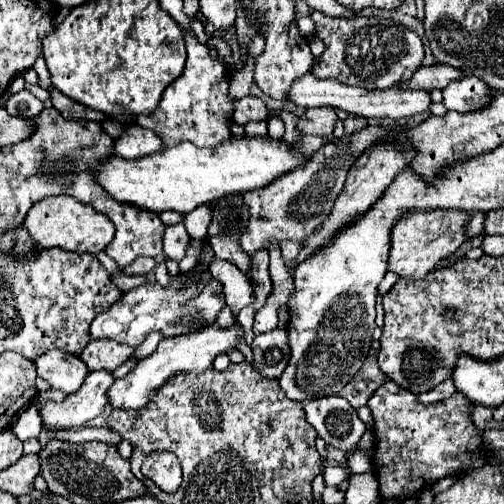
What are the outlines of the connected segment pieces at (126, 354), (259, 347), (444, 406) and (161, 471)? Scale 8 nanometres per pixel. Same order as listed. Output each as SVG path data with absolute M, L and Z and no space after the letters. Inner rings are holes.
M99 339L99 341L91 341L81 357L87 363L89 371L97 371L97 369L105 369L105 371L115 371L117 367L121 367L125 363L125 359L129 359L133 355L133 349L127 345L121 345L117 341L111 339Z
M277 327L267 333L259 333L251 343L255 355L255 369L269 379L279 379L291 357L287 329Z
M389 379L371 395L367 407L373 415L373 469L381 499L407 499L445 477L459 477L483 465L501 463L495 451L485 449L483 431L471 421L473 401L461 391L439 403L423 405L417 395Z
M153 451L145 457L141 473L153 479L163 491L175 491L181 485L181 463L171 451Z

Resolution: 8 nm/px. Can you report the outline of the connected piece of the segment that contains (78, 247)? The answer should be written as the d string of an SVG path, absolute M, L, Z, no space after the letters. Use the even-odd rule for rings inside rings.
M53 195L35 203L25 215L23 227L29 231L33 241L41 247L63 247L67 251L93 253L93 255L99 255L115 233L115 227L107 219L107 215L97 213L93 207L83 205L81 201L67 195Z

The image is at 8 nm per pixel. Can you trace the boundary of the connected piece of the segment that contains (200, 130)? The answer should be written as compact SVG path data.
M185 33L185 47L187 63L183 73L165 89L157 109L151 115L137 115L137 123L155 131L163 139L165 147L173 147L183 141L191 141L197 147L217 147L233 137L231 123L235 101L229 97L231 71L219 59L213 59L211 47L201 45L195 35Z

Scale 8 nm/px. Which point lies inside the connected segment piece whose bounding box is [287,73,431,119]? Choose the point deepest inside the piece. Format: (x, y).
(310, 92)

